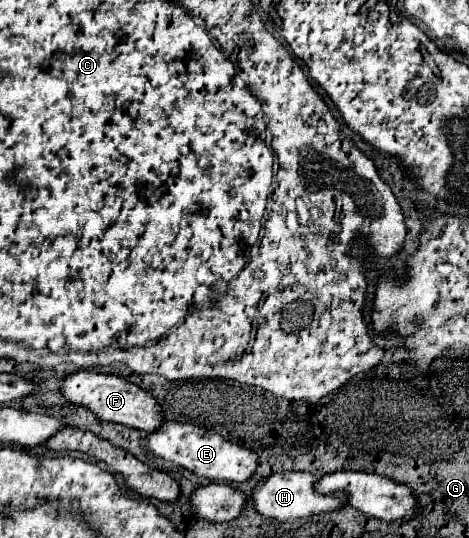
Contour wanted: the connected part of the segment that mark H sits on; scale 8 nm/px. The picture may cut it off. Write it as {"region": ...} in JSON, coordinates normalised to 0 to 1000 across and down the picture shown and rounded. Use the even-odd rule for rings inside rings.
{"region":[[[606,877],[606,881],[576,881],[571,888],[550,892],[537,914],[537,933],[546,952],[559,955],[563,963],[618,970],[635,963],[657,963],[665,955],[721,948],[733,937],[733,918],[708,922],[670,918],[670,885],[661,877]]]}

